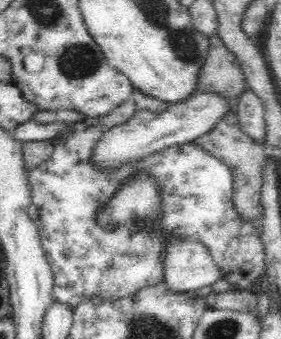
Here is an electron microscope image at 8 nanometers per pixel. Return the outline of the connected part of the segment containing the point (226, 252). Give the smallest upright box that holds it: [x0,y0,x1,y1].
[28,125,265,308]

